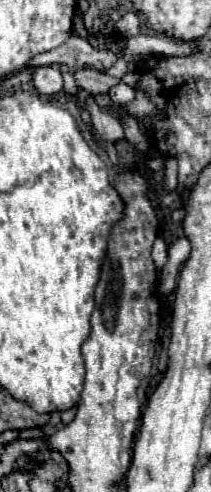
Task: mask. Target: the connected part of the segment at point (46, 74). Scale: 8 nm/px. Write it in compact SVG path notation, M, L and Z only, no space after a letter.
M45 66L35 70L33 74L33 84L41 94L55 96L63 90L63 76L55 66Z

